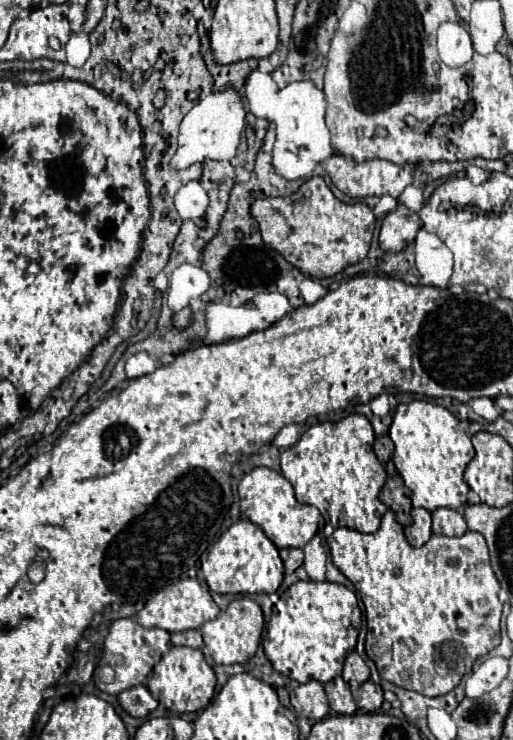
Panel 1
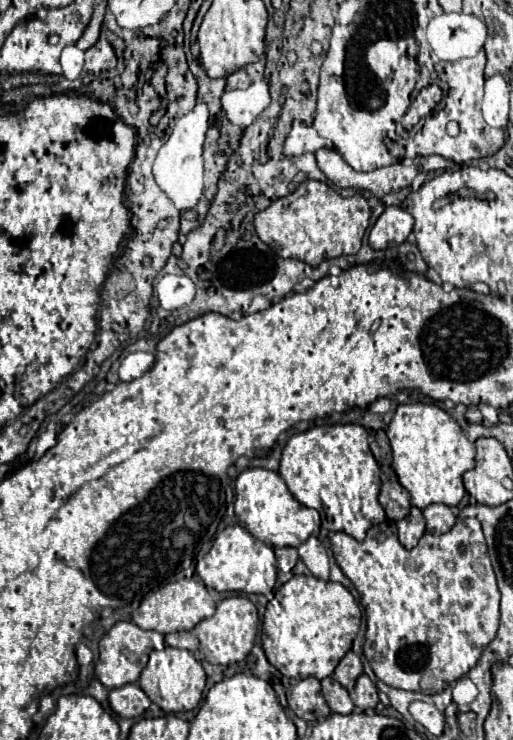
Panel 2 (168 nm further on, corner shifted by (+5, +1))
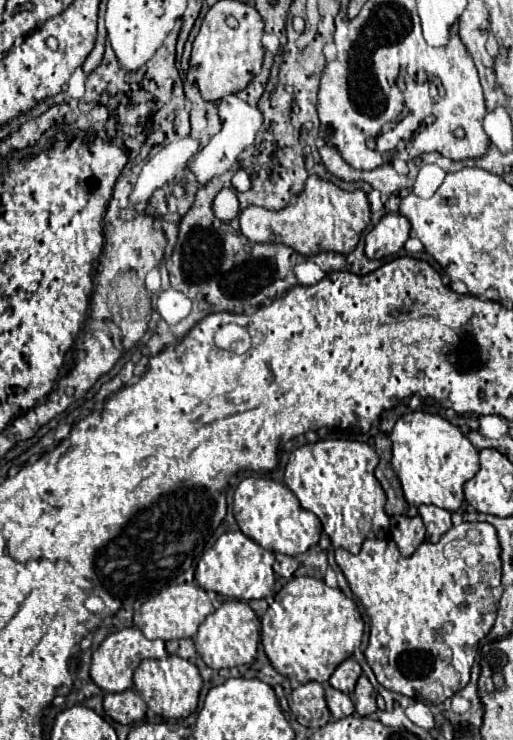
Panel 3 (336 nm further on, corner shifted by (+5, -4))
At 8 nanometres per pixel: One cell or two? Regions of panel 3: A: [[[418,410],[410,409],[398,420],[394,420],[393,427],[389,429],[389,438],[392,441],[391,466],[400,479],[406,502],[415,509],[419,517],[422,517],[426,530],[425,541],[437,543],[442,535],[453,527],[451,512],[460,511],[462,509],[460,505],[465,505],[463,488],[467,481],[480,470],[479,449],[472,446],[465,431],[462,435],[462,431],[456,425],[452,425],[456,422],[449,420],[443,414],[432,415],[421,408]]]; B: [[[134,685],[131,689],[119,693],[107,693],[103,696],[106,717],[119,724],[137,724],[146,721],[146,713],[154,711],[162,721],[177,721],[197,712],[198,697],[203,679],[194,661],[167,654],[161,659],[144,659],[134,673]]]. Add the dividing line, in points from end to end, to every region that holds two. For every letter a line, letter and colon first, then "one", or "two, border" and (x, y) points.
A: two, border (415, 509), (420, 504), (435, 504), (446, 508), (450, 512)
B: two, border (132, 688), (143, 699), (149, 710)

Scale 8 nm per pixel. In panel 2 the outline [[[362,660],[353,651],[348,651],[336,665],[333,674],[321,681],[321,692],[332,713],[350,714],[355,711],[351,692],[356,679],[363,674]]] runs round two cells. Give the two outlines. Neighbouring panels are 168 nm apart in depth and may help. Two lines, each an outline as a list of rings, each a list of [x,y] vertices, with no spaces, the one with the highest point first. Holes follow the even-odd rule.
[[[348,651],[336,665],[331,678],[334,678],[351,693],[355,688],[356,679],[363,674],[362,664],[362,660],[355,652]]]
[[[331,676],[321,681],[321,692],[332,713],[345,715],[356,710],[350,691]]]

